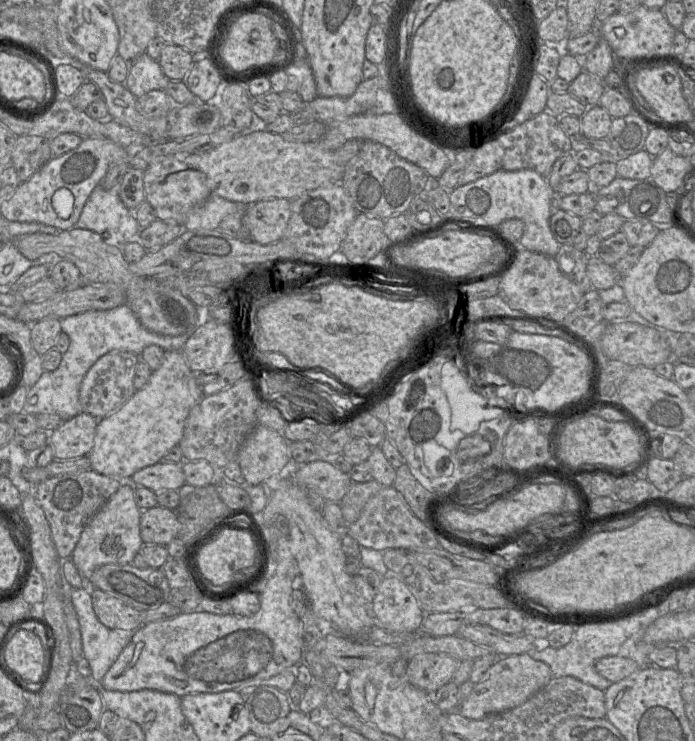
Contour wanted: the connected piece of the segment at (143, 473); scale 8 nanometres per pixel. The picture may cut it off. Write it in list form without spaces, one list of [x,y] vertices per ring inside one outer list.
[[[163,462],[138,470],[131,476],[130,482],[152,491],[179,490],[186,483],[182,464]]]

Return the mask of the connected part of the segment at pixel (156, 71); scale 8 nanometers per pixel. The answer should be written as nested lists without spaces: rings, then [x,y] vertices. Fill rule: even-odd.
[[[145,52],[128,63],[130,69],[124,85],[136,98],[151,90],[164,90],[171,81],[164,75],[158,60]]]

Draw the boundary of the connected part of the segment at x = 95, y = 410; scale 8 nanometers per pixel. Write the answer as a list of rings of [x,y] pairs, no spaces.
[[[111,352],[100,357],[88,370],[79,390],[81,411],[104,418],[123,406],[135,393],[133,379],[140,356],[132,352]]]

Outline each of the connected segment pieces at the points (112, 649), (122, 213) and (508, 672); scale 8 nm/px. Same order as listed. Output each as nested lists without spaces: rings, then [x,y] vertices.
[[[88,585],[81,588],[74,588],[72,590],[72,603],[80,624],[83,656],[90,665],[93,679],[101,684],[101,680],[109,668],[132,639],[135,630],[110,629],[103,625],[94,612],[91,589],[96,588]]]
[[[99,185],[86,201],[74,228],[104,235],[114,246],[133,242],[141,230],[133,211],[121,201],[118,188],[105,190]]]
[[[529,653],[497,657],[457,710],[462,716],[473,720],[504,712],[524,703],[552,677],[550,667],[542,661],[533,659]]]

